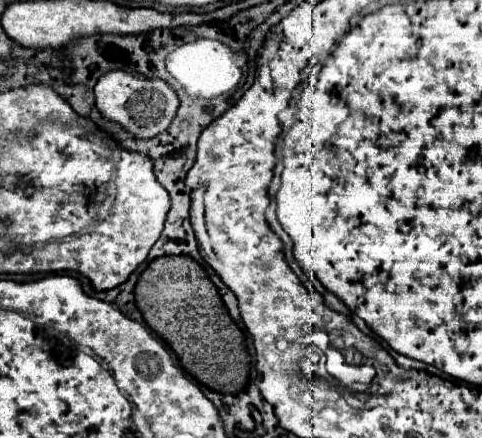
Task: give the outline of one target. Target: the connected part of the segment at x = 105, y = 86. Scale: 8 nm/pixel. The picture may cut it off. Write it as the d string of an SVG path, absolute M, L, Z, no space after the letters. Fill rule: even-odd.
M124 70L104 74L100 82L94 86L94 94L96 108L102 114L102 118L122 126L128 134L132 134L138 140L150 140L162 134L170 126L180 104L178 96L166 82L154 78L136 78L136 74L128 74Z

